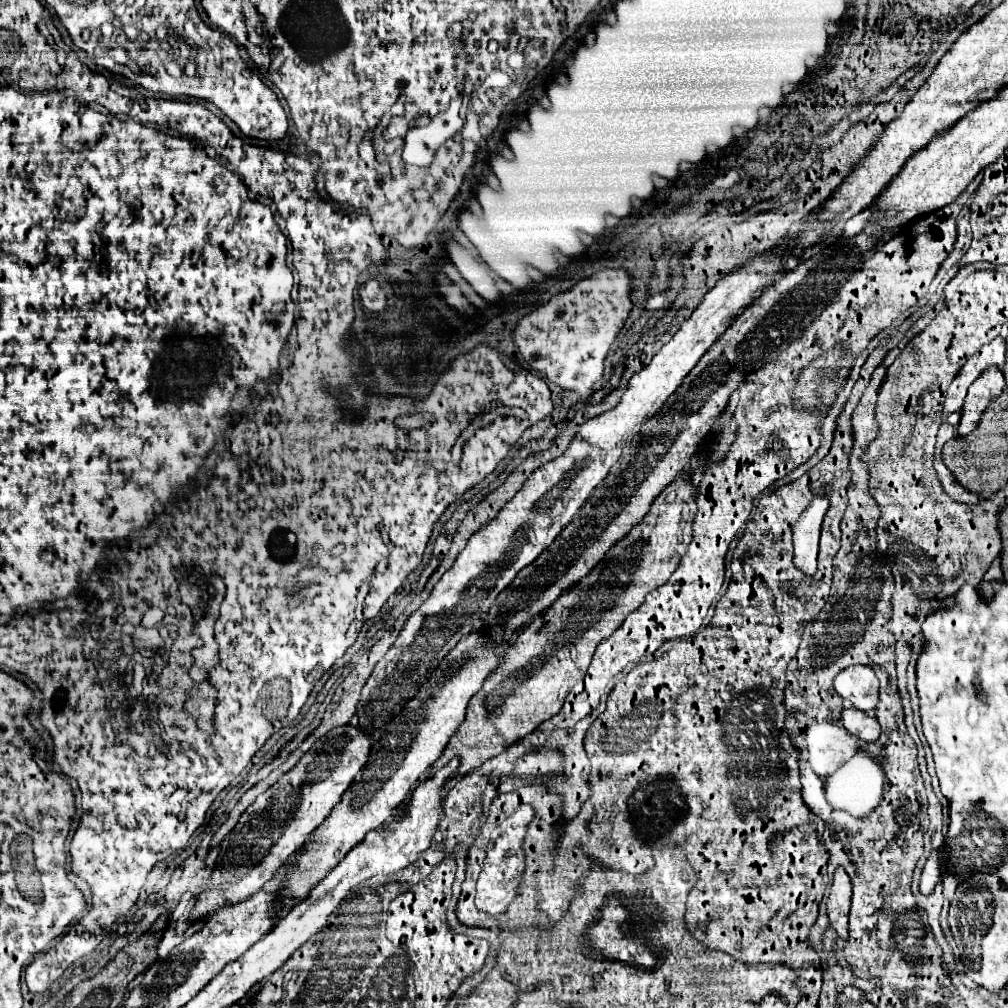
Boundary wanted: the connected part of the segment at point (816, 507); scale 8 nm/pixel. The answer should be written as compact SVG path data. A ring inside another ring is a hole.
M814 497L814 501L806 507L806 511L800 515L800 519L794 525L794 563L806 575L816 573L820 525L826 509L828 509L828 499Z

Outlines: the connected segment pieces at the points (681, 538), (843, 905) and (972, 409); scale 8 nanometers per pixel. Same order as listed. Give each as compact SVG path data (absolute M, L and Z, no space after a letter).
M686 473L678 475L678 479L672 481L654 499L652 507L642 517L642 521L638 525L634 525L630 529L630 533L626 533L622 539L618 539L612 545L612 549L604 555L604 559L598 561L596 567L584 579L580 579L574 587L570 587L566 593L562 593L542 613L542 617L536 615L536 619L524 629L524 633L520 633L520 639L516 639L516 647L512 647L512 651L508 651L508 659L504 659L504 663L500 665L500 671L494 671L488 677L488 683L484 683L484 687L470 699L468 711L466 711L466 721L460 725L456 735L452 735L448 747L444 749L440 759L432 765L430 773L426 773L422 779L432 775L432 771L436 767L444 767L444 763L448 763L448 759L452 755L460 755L460 759L462 759L458 773L460 775L470 773L472 769L480 767L486 759L502 753L502 749L516 743L524 735L532 733L542 721L550 719L552 715L556 715L560 711L570 689L586 675L598 643L604 637L612 635L622 625L622 621L628 617L628 613L638 609L644 603L644 597L650 591L654 591L656 587L664 585L666 579L680 565L680 559L684 557L684 553L688 551L688 543L692 541L692 523L694 523L694 515L698 509L696 507L698 495L700 495L698 485L694 485L694 481Z
M838 867L834 871L830 895L826 901L828 919L838 937L848 937L848 909L850 909L850 895L852 895L852 883L846 875L844 867Z
M988 367L980 373L980 377L968 387L968 395L964 399L960 411L960 425L958 435L968 435L978 425L980 415L984 409L1004 391L1004 375L998 367Z

